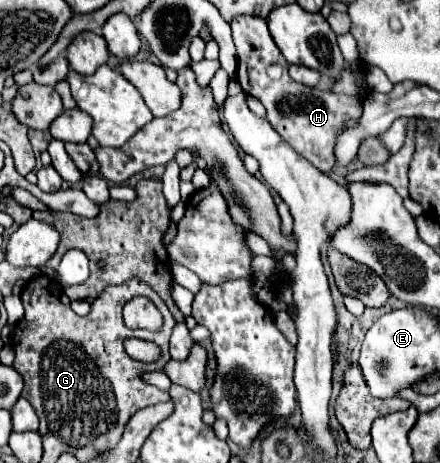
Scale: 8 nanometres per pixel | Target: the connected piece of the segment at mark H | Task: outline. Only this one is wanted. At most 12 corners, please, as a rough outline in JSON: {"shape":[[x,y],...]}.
{"shape":[[236,16],[236,80],[318,170],[358,98],[294,82],[268,26]]}

